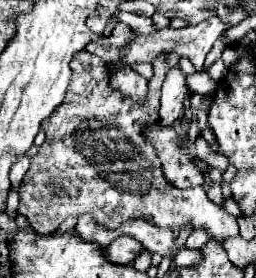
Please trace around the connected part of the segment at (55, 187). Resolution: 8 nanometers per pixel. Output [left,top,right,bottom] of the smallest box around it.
[17,50,239,242]

